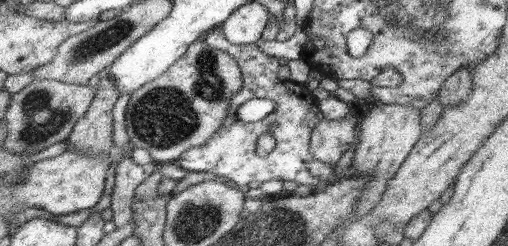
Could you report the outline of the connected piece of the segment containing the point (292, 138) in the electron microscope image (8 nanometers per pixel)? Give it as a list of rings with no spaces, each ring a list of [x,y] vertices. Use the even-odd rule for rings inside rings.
[[[218,26],[202,37],[204,41],[215,48],[229,53],[239,65],[242,72],[243,86],[238,93],[230,98],[230,105],[222,127],[211,135],[211,138],[201,146],[187,149],[174,161],[178,167],[187,172],[208,171],[225,180],[235,187],[252,186],[257,183],[282,179],[292,181],[299,185],[314,186],[315,192],[321,192],[328,185],[336,183],[336,179],[346,179],[356,176],[356,171],[351,167],[344,169],[343,176],[335,175],[334,163],[322,163],[318,161],[310,151],[309,141],[313,127],[324,119],[319,108],[319,102],[305,83],[295,83],[292,80],[281,81],[278,79],[278,70],[281,67],[279,58],[272,57],[261,51],[256,45],[247,46],[244,54],[238,51],[235,43],[228,41],[223,29]],[[254,98],[269,99],[275,103],[274,111],[262,121],[256,123],[244,123],[237,119],[236,110],[245,101]],[[272,122],[277,122],[276,127],[270,127]],[[263,133],[270,133],[275,137],[276,148],[266,157],[260,157],[256,153],[258,138]]]

